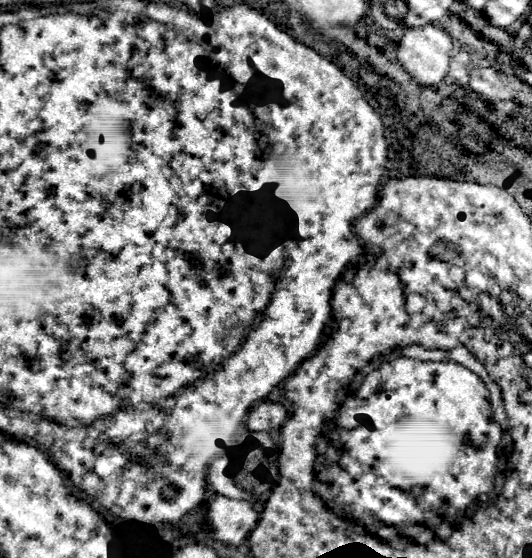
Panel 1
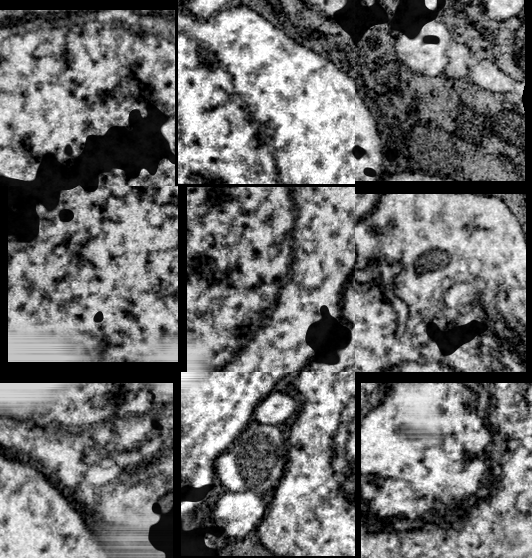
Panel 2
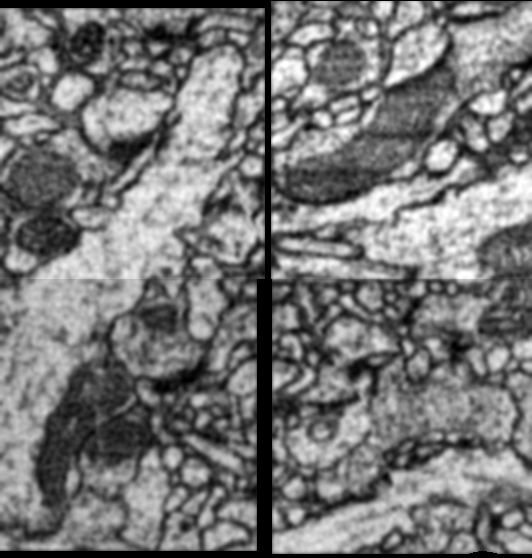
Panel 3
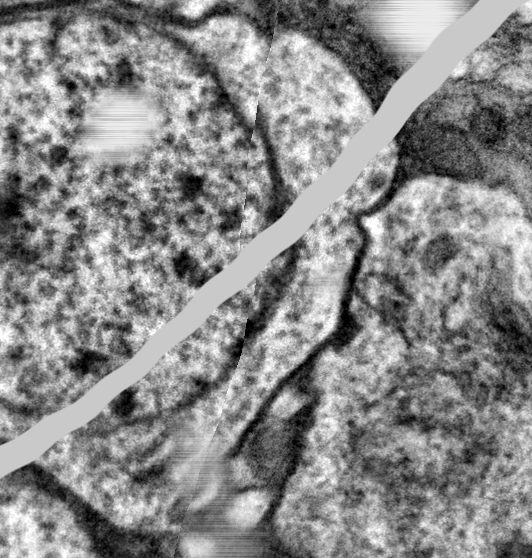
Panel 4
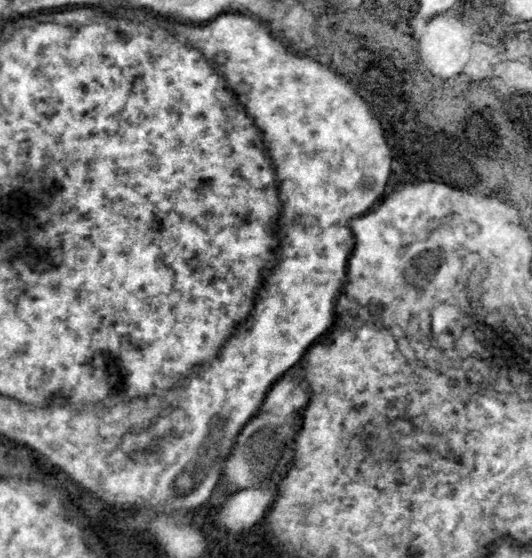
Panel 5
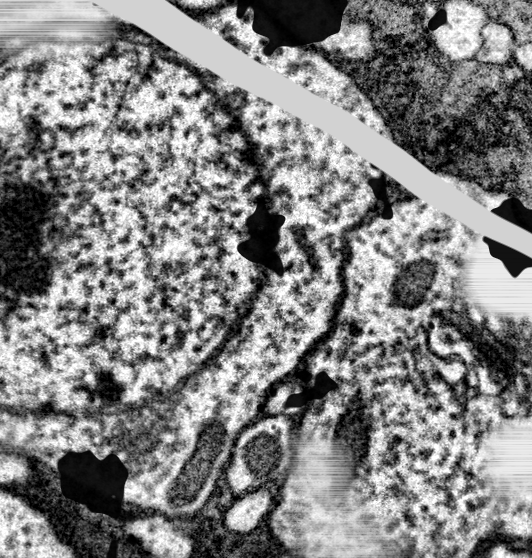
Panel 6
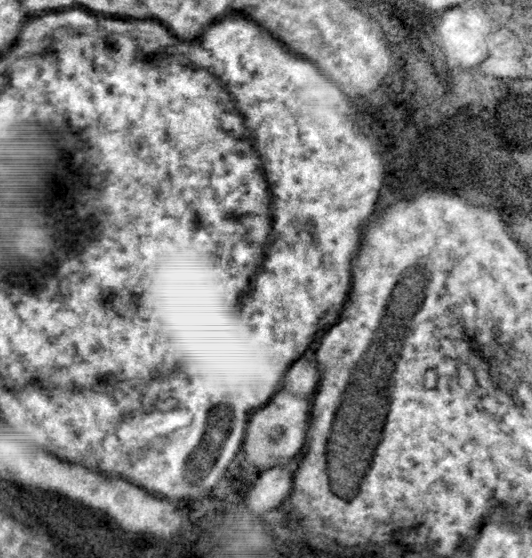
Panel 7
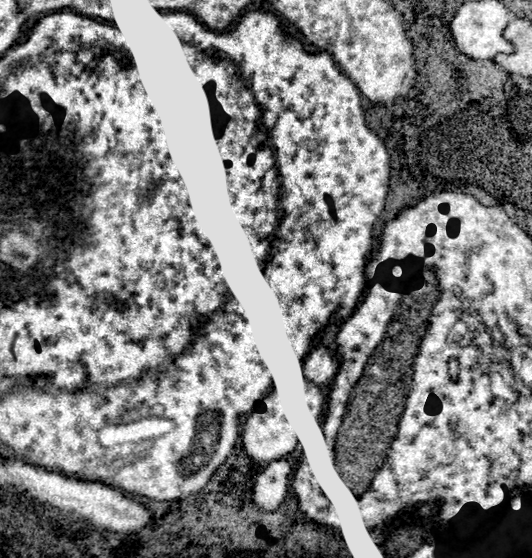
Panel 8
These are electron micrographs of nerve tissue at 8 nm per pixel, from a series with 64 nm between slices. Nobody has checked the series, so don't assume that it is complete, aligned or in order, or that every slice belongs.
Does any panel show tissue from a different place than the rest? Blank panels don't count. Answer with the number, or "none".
3

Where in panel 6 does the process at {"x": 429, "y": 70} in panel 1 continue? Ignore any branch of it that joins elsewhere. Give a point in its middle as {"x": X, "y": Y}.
{"x": 457, "y": 31}

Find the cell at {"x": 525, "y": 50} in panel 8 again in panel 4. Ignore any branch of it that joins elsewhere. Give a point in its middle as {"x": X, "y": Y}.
{"x": 482, "y": 62}

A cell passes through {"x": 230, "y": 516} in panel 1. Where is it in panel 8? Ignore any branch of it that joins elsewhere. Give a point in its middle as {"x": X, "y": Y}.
{"x": 273, "y": 486}

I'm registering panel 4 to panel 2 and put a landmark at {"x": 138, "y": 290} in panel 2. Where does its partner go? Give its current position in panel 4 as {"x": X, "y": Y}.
{"x": 121, "y": 302}

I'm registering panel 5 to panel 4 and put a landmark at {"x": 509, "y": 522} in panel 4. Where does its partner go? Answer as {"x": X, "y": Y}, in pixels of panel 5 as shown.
{"x": 498, "y": 523}

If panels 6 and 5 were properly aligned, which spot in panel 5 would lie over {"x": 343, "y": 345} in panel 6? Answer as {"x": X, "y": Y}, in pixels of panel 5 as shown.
{"x": 347, "y": 338}

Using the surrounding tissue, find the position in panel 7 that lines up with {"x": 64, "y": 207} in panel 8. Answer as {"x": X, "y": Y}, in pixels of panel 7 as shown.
{"x": 77, "y": 201}

